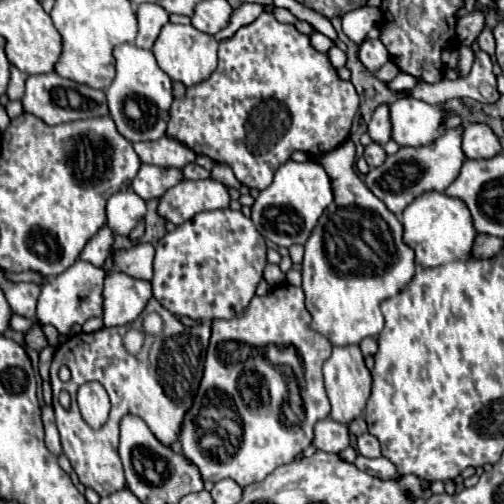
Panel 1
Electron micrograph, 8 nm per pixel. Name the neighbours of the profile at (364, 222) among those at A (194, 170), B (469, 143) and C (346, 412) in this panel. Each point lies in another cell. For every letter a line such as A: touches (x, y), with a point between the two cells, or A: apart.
A: apart
B: apart
C: touches (345, 345)

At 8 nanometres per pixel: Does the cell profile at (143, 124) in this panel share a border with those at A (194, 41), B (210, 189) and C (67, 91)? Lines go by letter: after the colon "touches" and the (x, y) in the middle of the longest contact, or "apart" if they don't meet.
A: touches (159, 66)
B: apart
C: touches (106, 102)

